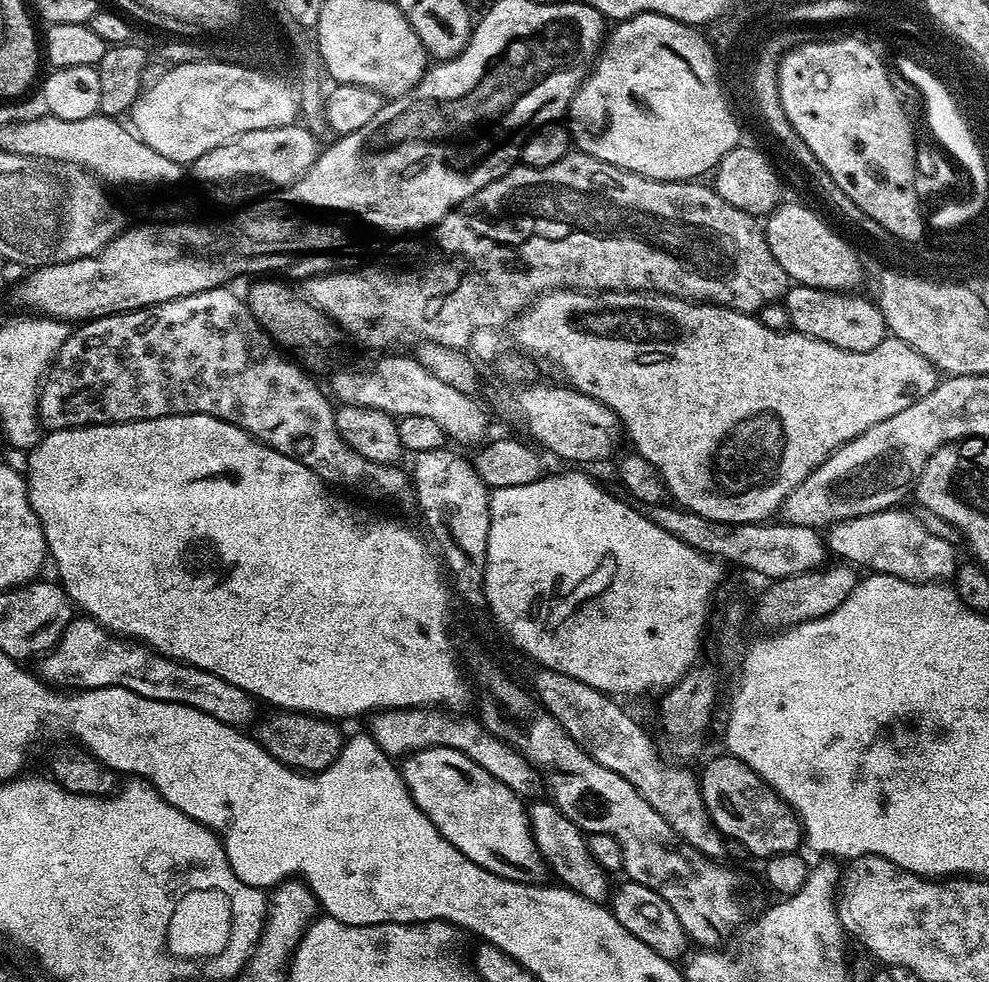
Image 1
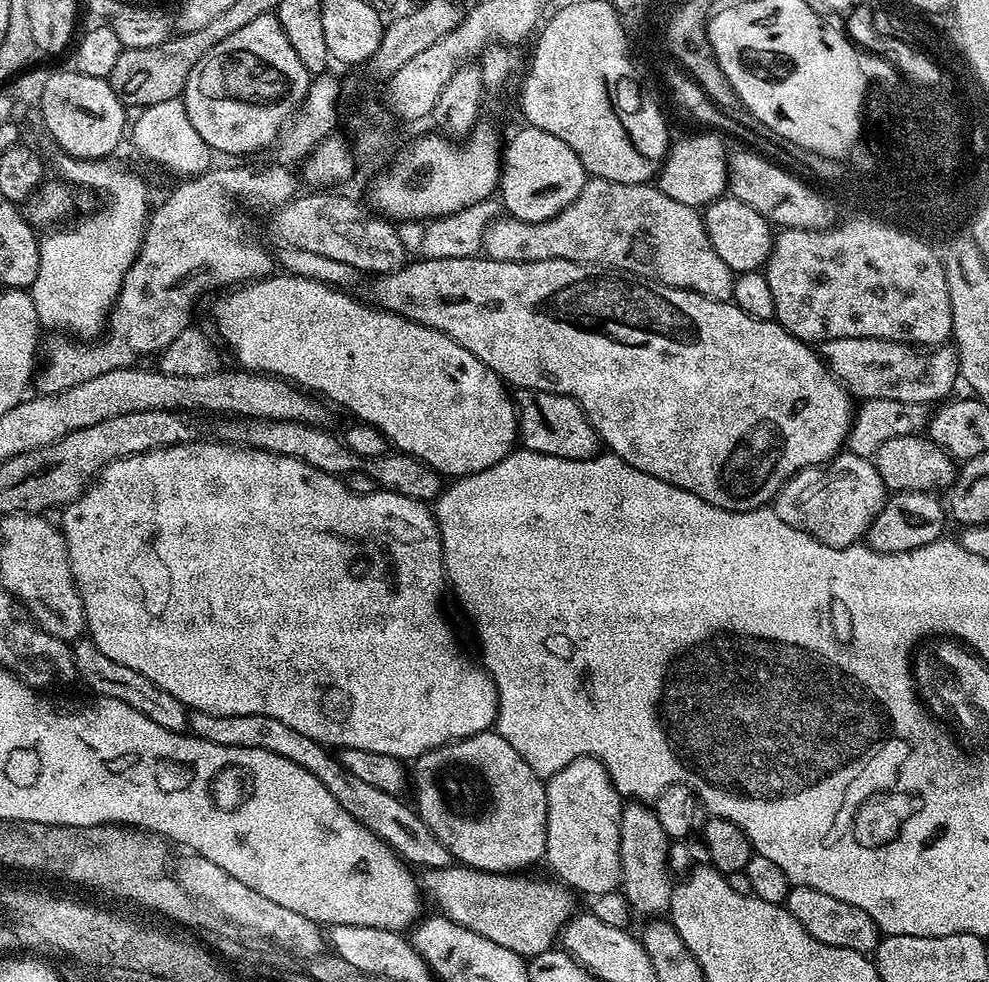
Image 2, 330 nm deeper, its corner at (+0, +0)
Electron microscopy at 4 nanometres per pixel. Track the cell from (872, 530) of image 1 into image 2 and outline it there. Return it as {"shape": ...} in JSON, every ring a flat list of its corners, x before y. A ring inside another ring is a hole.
{"shape":[[851,454,837,455,823,465,821,472,824,473,817,480,812,480,813,473,808,470,799,472,797,476,791,476,777,494,774,510,780,515,782,522,810,534,820,543,835,548,845,548,847,544,857,543,867,533,874,518,884,508,886,499,884,480,869,457]]}

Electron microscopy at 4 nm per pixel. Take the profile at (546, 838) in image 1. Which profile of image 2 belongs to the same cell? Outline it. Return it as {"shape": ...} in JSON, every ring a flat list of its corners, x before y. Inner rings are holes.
{"shape":[[479,732,417,756,410,768,410,788,416,791,414,808,441,840,453,861,479,871,516,874,546,856,546,784,524,759,495,732]]}

